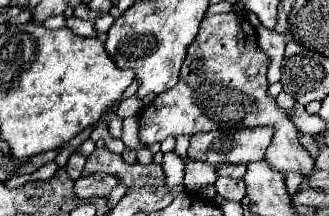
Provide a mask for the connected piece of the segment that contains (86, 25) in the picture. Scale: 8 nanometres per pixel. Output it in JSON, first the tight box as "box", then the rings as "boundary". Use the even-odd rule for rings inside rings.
{"box":[66,16,96,36],"boundary":[[[72,16],[72,18],[66,18],[66,26],[78,36],[96,36],[94,24],[90,20],[80,20],[80,18]]]}

